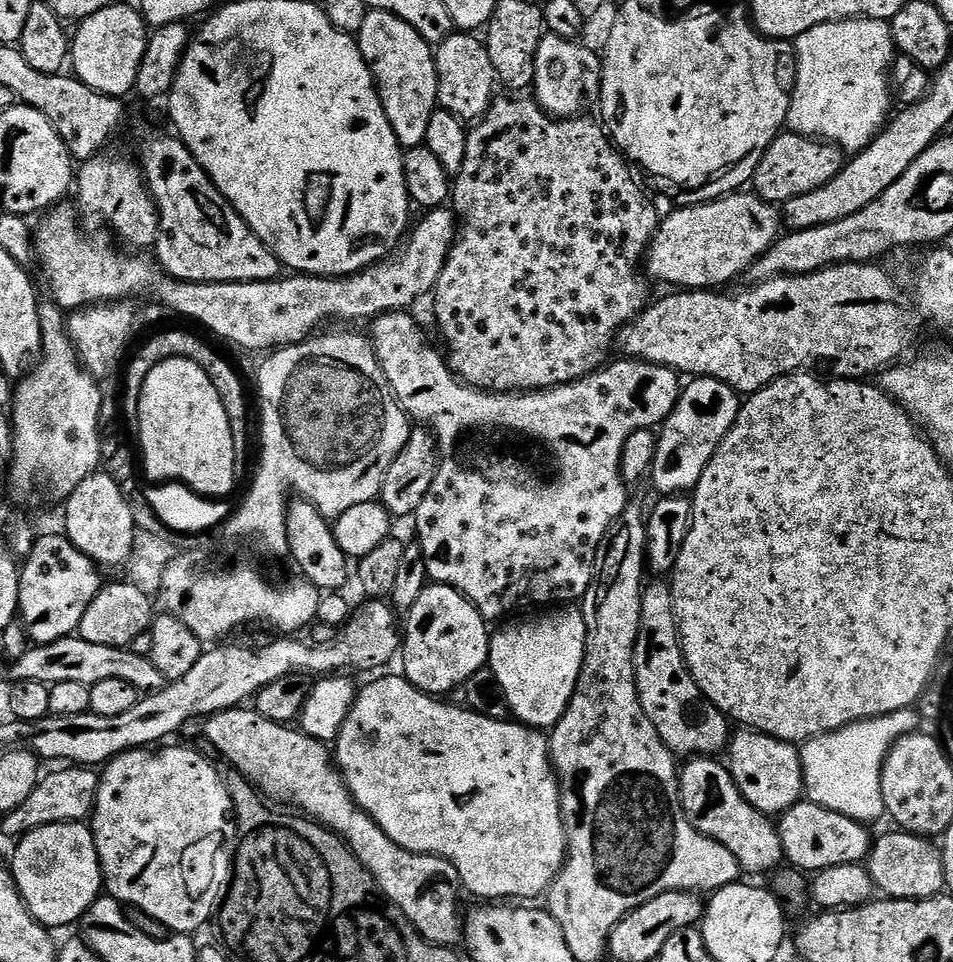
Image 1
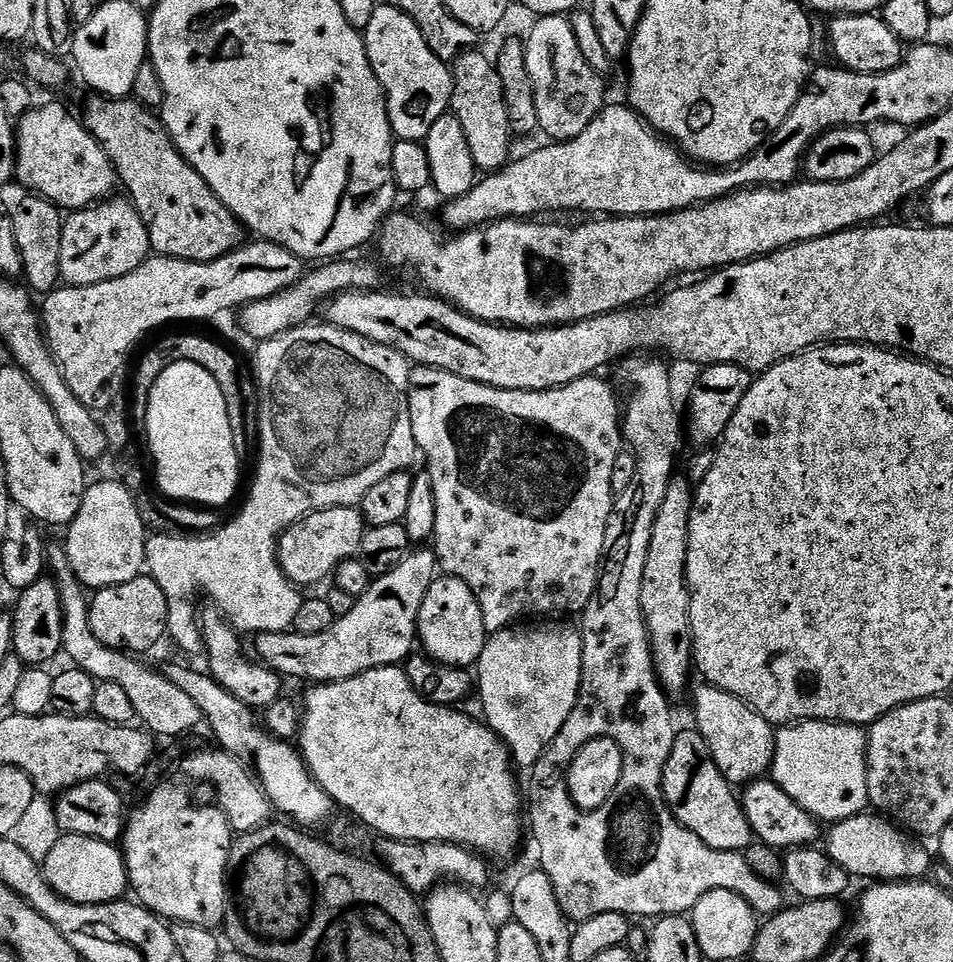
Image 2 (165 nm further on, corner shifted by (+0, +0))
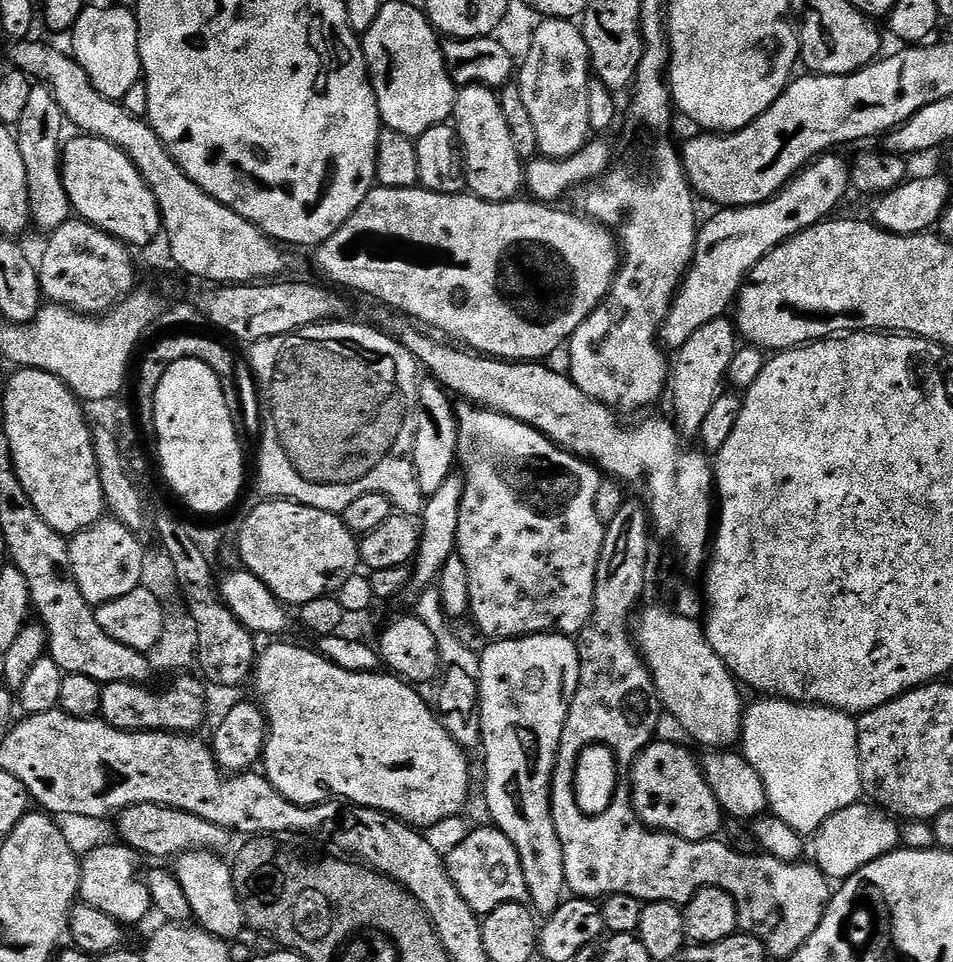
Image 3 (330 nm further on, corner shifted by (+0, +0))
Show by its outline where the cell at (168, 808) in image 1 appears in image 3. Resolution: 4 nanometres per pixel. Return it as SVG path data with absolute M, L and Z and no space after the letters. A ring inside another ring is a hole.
M181 852L174 860L174 871L178 882L182 886L182 894L186 896L186 902L190 902L195 923L206 929L210 934L221 936L223 940L231 941L240 931L245 931L246 921L244 911L240 905L240 899L236 896L234 882L232 881L232 869L227 863L223 864L221 857L215 852Z

